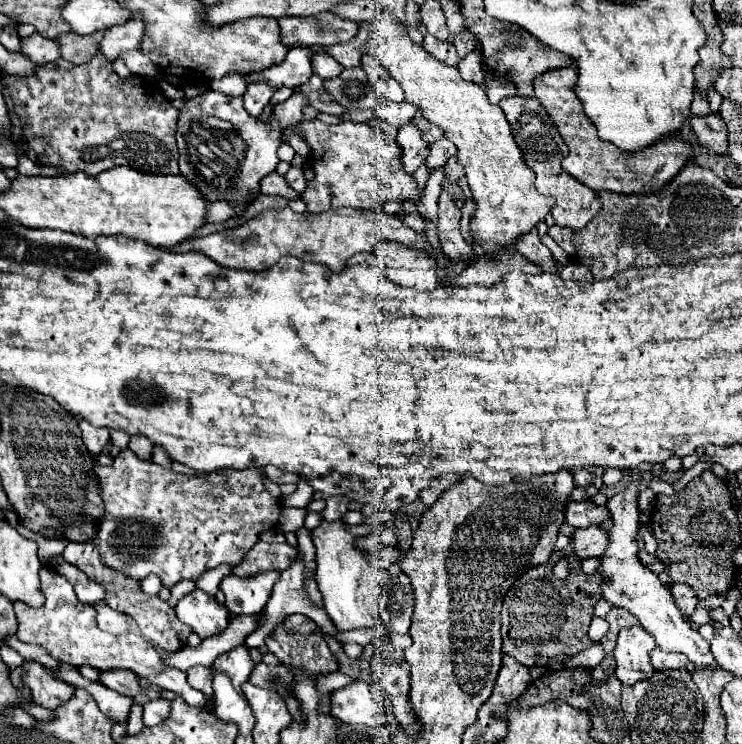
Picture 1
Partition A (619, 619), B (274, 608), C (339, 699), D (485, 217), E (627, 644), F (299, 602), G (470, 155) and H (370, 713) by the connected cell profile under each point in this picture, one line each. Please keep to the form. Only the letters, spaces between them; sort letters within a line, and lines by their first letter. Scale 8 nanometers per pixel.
A
B F
C H
D G
E

